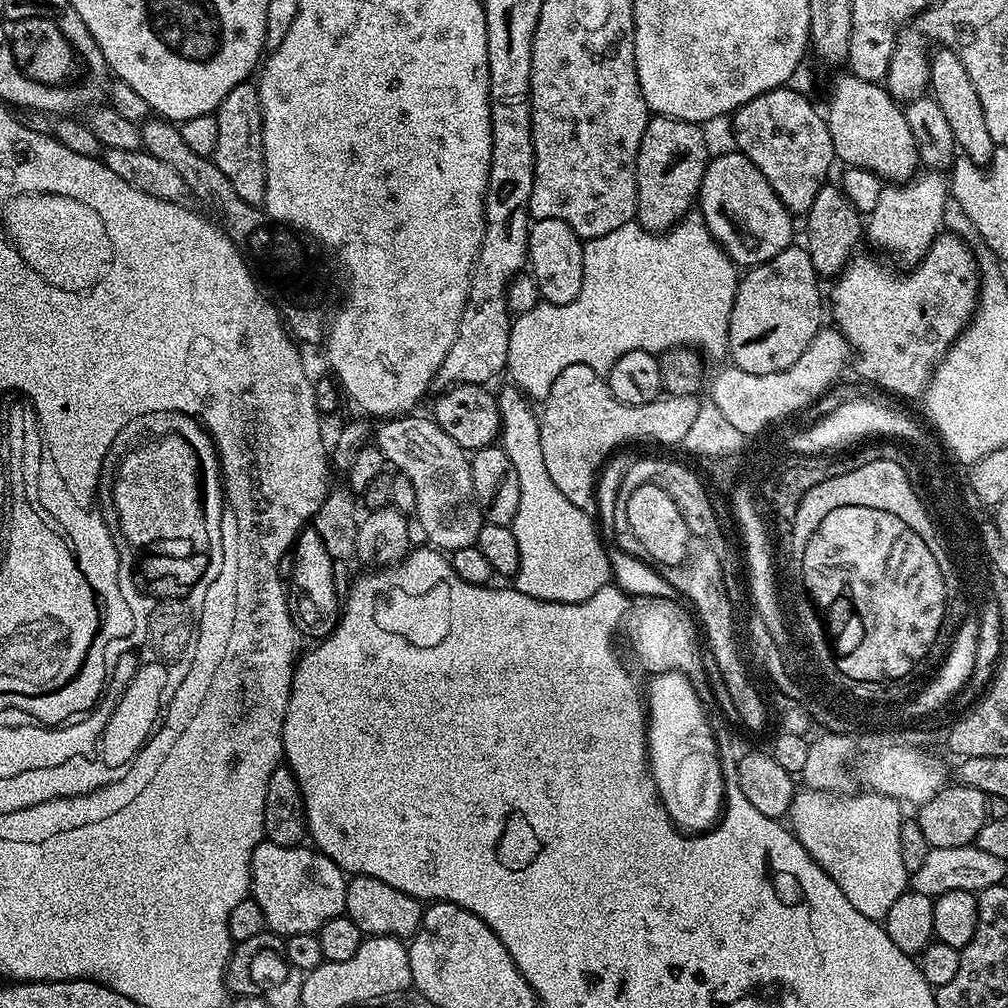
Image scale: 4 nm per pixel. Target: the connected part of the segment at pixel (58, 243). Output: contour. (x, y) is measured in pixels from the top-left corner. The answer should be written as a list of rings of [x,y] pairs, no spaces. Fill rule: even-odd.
[[[28,193],[9,200],[2,216],[26,258],[42,272],[50,272],[50,280],[68,288],[80,288],[94,280],[94,274],[108,260],[108,242],[104,236],[104,221],[87,201],[66,198],[63,193],[46,195]],[[56,272],[72,272],[58,276]]]

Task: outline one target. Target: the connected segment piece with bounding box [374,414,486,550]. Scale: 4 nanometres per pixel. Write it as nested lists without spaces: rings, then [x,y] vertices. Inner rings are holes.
[[[405,414],[377,423],[374,428],[375,447],[380,449],[391,467],[393,464],[397,473],[410,478],[417,495],[414,516],[420,519],[420,528],[428,539],[425,541],[440,550],[471,548],[486,521],[476,504],[469,453],[458,446],[446,430],[438,427],[435,419],[416,415]]]

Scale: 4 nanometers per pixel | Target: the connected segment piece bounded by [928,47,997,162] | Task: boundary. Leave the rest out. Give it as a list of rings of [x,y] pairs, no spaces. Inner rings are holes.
[[[946,47],[936,51],[931,53],[928,69],[930,95],[938,102],[938,106],[942,106],[942,114],[946,122],[950,122],[950,130],[954,130],[957,149],[969,160],[987,162],[992,159],[997,146],[990,138],[990,126],[986,126],[986,110],[982,110],[982,98],[978,98],[978,90],[974,82],[970,82],[970,74],[966,66],[962,66],[958,54]]]

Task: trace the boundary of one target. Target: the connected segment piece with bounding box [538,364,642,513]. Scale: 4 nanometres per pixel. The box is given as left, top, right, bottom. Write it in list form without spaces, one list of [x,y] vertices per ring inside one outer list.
[[[575,364],[566,366],[548,391],[548,399],[543,401],[544,413],[539,413],[540,437],[542,438],[542,452],[546,452],[546,470],[550,470],[550,478],[554,478],[554,486],[574,502],[586,513],[591,513],[597,507],[597,479],[598,473],[606,461],[617,451],[616,442],[626,442],[626,424],[642,424],[642,420],[628,420],[626,416],[638,416],[634,410],[616,410],[623,403],[608,388],[608,381],[603,375],[597,374],[590,366]]]

